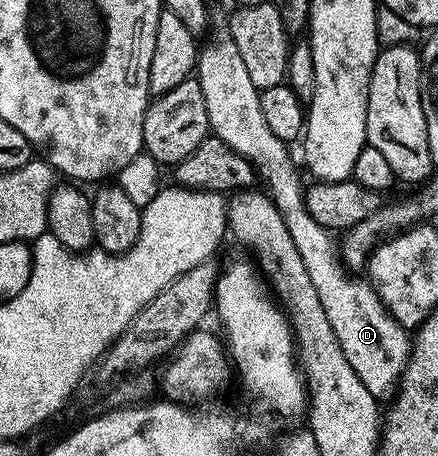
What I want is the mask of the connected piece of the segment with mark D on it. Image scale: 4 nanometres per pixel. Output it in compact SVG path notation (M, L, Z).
M222 26L212 32L209 33L210 41L201 45L196 65L196 79L200 82L200 90L204 90L204 102L208 106L210 131L232 146L236 154L249 160L260 180L267 184L268 195L278 207L296 250L300 250L300 258L304 258L308 278L312 278L312 286L316 286L316 294L320 294L324 314L328 314L328 322L336 333L336 342L340 342L340 350L344 350L344 358L348 358L348 366L352 366L352 370L356 370L356 378L368 386L368 394L380 402L385 401L385 396L386 399L393 397L410 360L411 333L392 319L371 284L363 277L361 280L358 277L361 275L348 270L342 263L339 241L330 229L320 226L320 222L308 214L304 183L298 177L298 168L286 149L289 148L287 141L276 138L268 122L264 122L258 97L260 89L254 85L248 69L244 67L240 50L236 50L236 42L232 42L229 27Z

